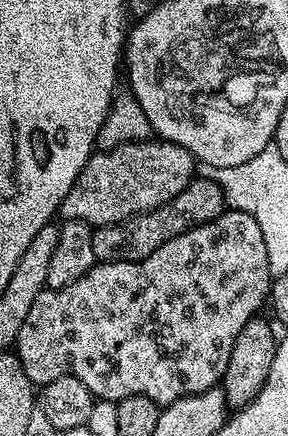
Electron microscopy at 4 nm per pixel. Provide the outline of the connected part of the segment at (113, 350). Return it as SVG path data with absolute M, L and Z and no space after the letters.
M227 208L216 219L204 223L200 227L192 227L156 247L152 255L143 261L104 261L96 263L76 283L63 289L43 289L32 303L32 311L28 311L28 319L24 327L20 327L16 352L28 379L35 387L52 383L52 379L75 377L88 387L95 398L120 402L132 395L144 395L152 399L159 407L172 404L176 399L203 393L215 388L221 382L224 371L228 367L228 358L232 355L232 343L236 343L236 335L244 331L244 323L248 323L259 312L261 305L267 304L272 284L272 274L268 267L268 247L264 243L264 231L260 231L260 223L252 215L239 209Z

